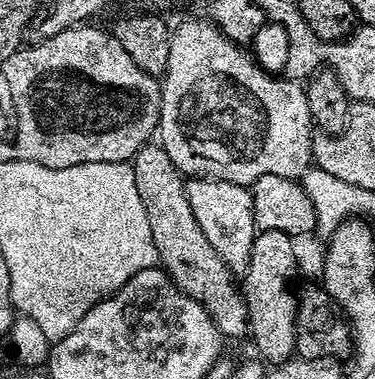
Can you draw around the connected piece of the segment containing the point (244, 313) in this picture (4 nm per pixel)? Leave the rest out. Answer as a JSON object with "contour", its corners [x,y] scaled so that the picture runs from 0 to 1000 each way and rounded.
{"contour":[[[421,377],[379,383],[355,420],[365,515],[387,544],[387,578],[397,578],[397,609],[408,609],[408,641],[419,652],[421,697],[443,710],[469,757],[499,784],[512,784],[547,810],[568,852],[597,892],[656,892],[664,879],[659,789],[632,760],[616,712],[595,702],[589,673],[568,662],[568,641],[547,631],[547,609],[525,599],[515,546],[504,546],[499,478]]]}

